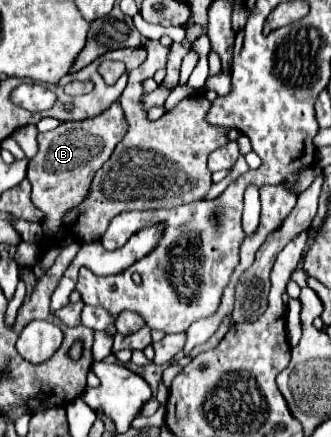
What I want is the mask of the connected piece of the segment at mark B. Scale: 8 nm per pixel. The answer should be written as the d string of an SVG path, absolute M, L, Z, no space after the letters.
M115 103L97 117L85 119L85 121L67 121L67 123L61 123L53 131L39 133L39 153L29 161L27 179L33 185L33 197L31 199L33 199L35 207L39 207L47 215L47 221L41 223L43 229L45 229L45 235L55 235L63 225L61 223L63 213L67 213L67 209L73 209L75 205L79 205L83 201L83 197L89 191L89 185L91 185L91 179L93 179L95 171L101 169L101 165L111 157L111 153L113 153L117 141L123 137L125 129L127 129L127 123L125 123L121 105Z

